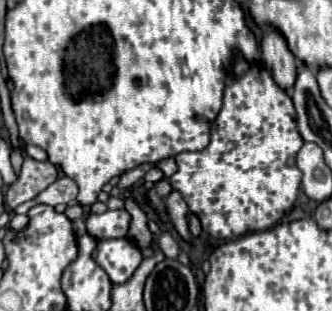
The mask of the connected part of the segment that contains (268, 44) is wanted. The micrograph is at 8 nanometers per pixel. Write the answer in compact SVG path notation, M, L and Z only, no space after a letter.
M268 28L262 38L260 50L262 50L264 68L268 68L268 72L272 72L272 78L276 80L276 84L280 84L280 88L290 90L292 84L296 82L298 60L288 50L288 44L282 38L282 34L278 34L274 28Z

